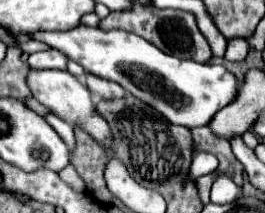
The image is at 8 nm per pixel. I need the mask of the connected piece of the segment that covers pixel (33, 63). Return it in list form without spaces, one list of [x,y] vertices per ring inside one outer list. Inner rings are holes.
[[[56,49],[32,53],[28,57],[28,67],[30,69],[66,69],[68,57]]]

